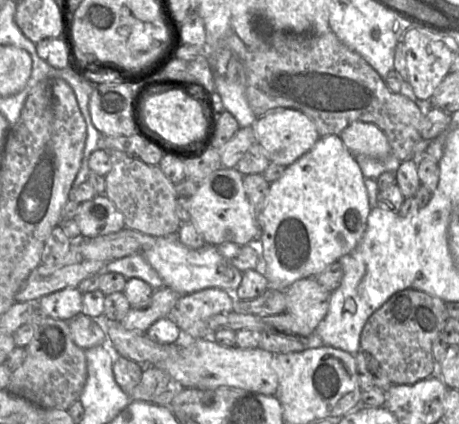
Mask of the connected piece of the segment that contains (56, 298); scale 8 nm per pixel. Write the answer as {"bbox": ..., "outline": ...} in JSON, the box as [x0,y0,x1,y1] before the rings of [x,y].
{"bbox":[38,288,83,321],"outline":[[[78,288],[63,290],[43,296],[38,306],[53,319],[70,321],[82,313],[83,294]]]}

